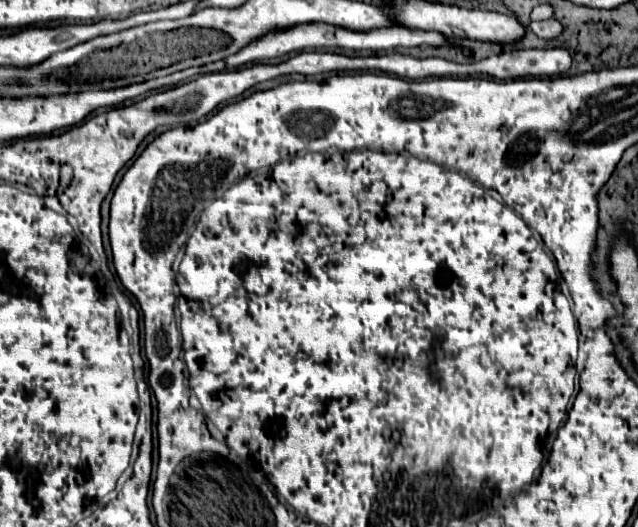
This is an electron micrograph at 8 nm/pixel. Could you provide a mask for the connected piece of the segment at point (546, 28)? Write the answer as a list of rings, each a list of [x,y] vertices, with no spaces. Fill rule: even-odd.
[[[551,17],[551,19],[545,19],[545,21],[533,21],[531,31],[541,39],[557,39],[557,35],[561,35],[563,27],[557,19]]]

